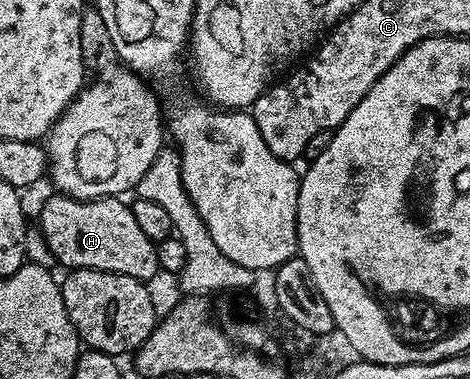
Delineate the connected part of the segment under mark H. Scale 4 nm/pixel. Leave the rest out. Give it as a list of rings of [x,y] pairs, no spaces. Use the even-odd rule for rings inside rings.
[[[62,193],[52,196],[52,199],[44,201],[39,211],[37,230],[45,237],[60,268],[97,269],[144,281],[151,281],[154,275],[160,274],[157,244],[145,237],[130,206],[122,198],[73,199]]]

